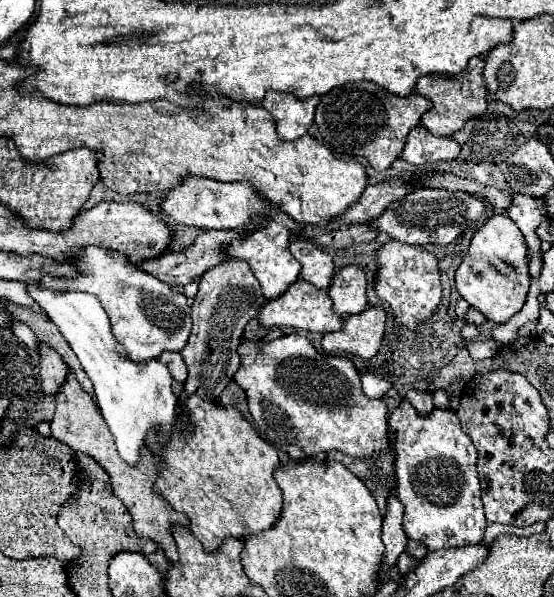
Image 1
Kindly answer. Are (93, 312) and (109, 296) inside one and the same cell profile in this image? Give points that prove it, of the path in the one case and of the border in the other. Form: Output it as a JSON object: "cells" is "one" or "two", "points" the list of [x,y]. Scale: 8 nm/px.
{"cells":"two","points":[[59,293],[82,291],[96,296],[100,304],[102,304],[102,308],[106,310],[106,314],[109,316],[111,331],[118,344]]}

